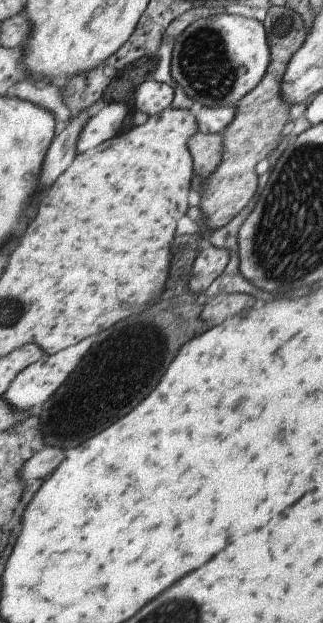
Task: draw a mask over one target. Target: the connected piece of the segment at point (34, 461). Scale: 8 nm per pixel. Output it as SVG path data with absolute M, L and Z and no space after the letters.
M49 443L33 454L33 457L19 469L19 477L23 483L31 483L35 479L45 479L47 473L55 471L55 467L63 461L63 451L55 445L49 445Z

